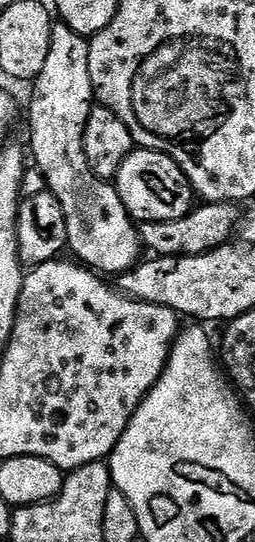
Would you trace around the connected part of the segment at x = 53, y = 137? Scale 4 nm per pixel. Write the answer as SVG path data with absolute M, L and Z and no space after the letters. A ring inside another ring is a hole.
M58 21L51 26L48 61L44 61L44 69L40 69L38 78L32 83L34 96L30 99L28 151L32 156L33 166L42 172L47 188L64 209L64 219L68 221L69 254L74 254L75 260L103 277L117 277L138 266L143 258L144 248L139 224L130 216L128 209L124 209L124 201L120 201L117 187L113 182L96 177L96 173L92 173L88 157L84 153L84 129L88 125L91 109L96 106L92 73L88 73L89 48L90 39L85 35L77 35L66 23Z

